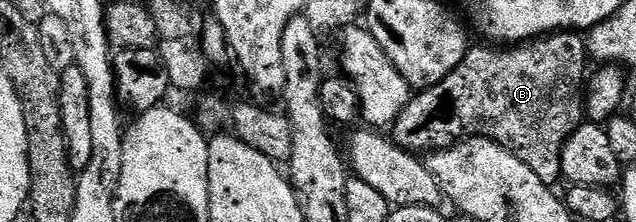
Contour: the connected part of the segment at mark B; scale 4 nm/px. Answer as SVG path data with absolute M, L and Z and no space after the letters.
M555 32L509 48L481 45L467 49L464 60L440 84L411 97L392 124L392 141L401 150L422 156L457 146L463 139L487 138L524 160L542 182L554 184L562 178L564 144L584 122L584 79L588 74L585 37L578 32Z

